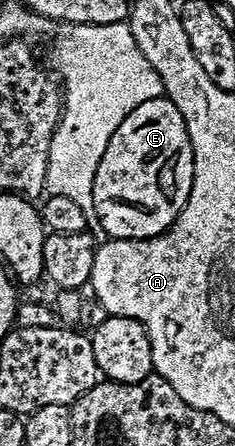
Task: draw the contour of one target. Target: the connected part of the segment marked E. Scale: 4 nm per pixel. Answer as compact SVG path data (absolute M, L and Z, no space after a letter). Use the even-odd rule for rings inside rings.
M165 95L140 102L140 106L136 106L136 110L132 110L132 114L128 114L120 126L116 126L116 134L112 134L108 150L104 150L100 166L96 166L92 186L93 215L98 215L103 230L107 232L105 235L115 240L147 240L159 236L170 227L188 202L193 177L194 151L180 110L176 110L174 103Z

